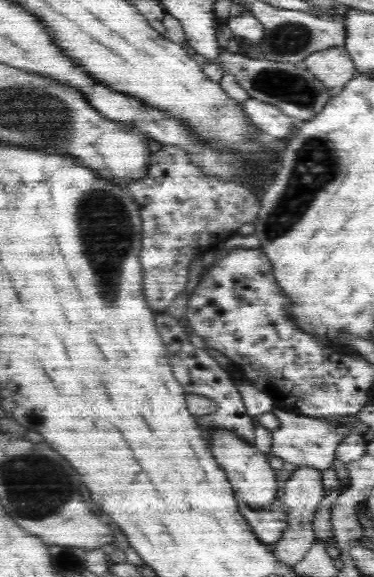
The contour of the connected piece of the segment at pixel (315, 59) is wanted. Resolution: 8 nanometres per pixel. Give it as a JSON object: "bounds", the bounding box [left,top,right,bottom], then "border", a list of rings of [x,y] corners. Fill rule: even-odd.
{"bounds":[305,46,358,92],"border":[[[345,46],[313,52],[305,58],[305,64],[309,73],[315,75],[317,81],[331,92],[341,89],[358,73]]]}

